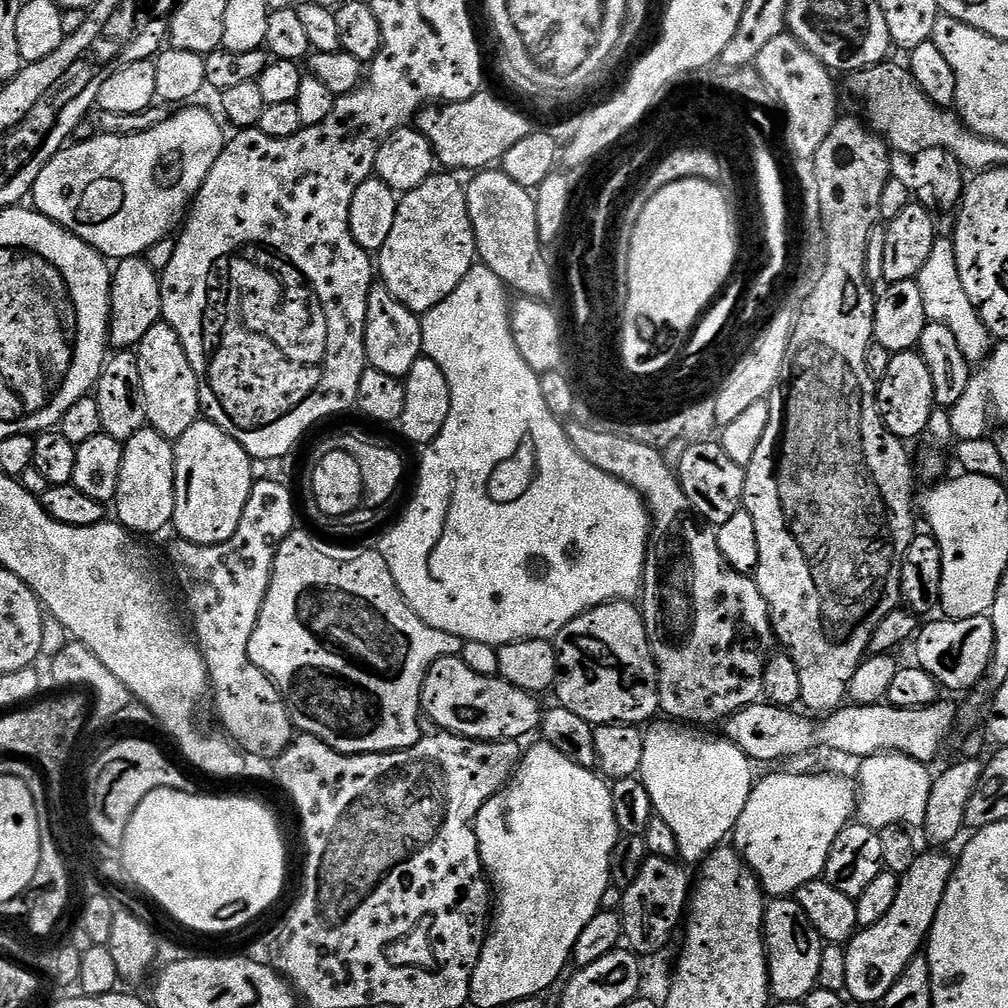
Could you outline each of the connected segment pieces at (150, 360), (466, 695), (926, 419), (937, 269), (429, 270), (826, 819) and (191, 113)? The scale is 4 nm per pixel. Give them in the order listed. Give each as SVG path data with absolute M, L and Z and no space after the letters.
M166 323L150 326L138 346L138 366L142 370L142 390L146 394L148 424L166 439L175 442L201 419L200 383L186 358L186 350L174 329Z
M459 655L443 656L433 662L428 668L428 673L422 686L420 707L423 715L428 716L437 724L437 729L450 732L454 736L464 736L467 740L514 740L523 741L523 736L535 733L539 729L542 719L542 707L535 695L510 682L500 679L499 676L483 676L474 674L461 660Z
M919 351L892 353L886 374L878 381L876 405L880 408L884 425L899 440L911 442L915 436L924 436L928 432L931 414L938 405L934 398L934 378L930 378L930 370Z
M938 238L926 260L922 270L917 276L919 290L926 307L926 314L931 323L947 325L958 339L958 346L970 364L980 364L988 359L994 346L994 338L988 327L977 314L976 307L970 302L966 290L962 290L961 275L958 273L956 246L951 240Z
M444 170L437 171L428 176L426 182L422 182L422 186L399 197L390 238L386 238L378 253L379 279L390 290L390 294L394 294L398 302L402 302L402 306L417 314L426 313L434 306L438 306L438 302L450 298L458 282L466 278L466 274L478 260L470 210L466 206L465 185L459 184L452 176L455 175Z
M776 772L773 776L762 777L761 780L759 777L753 783L746 810L742 810L742 818L738 818L736 823L734 847L755 872L761 888L769 897L788 898L810 881L823 877L826 858L830 854L830 846L834 846L834 838L842 834L842 830L857 812L857 785L853 781L851 784L844 776L831 776L828 772L822 773L821 776L803 776L800 772Z
M184 106L173 111L166 122L133 136L97 134L90 141L69 143L38 174L30 193L35 211L41 212L67 232L82 238L91 248L97 248L109 261L119 262L131 256L144 256L154 242L165 239L172 227L185 219L210 166L218 162L226 143L225 125L204 108Z

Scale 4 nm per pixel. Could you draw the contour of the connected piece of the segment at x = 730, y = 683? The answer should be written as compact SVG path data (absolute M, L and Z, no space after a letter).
M587 423L568 424L566 431L568 440L578 450L578 454L582 454L582 458L586 458L586 462L590 462L590 466L598 466L598 470L602 470L606 474L610 474L614 478L618 478L622 482L626 482L633 490L643 498L647 504L650 513L650 543L648 545L648 561L644 567L644 586L642 589L642 611L644 614L644 625L648 631L648 641L652 643L652 657L656 659L656 669L660 671L660 712L665 717L671 718L676 722L683 722L688 726L708 726L704 724L716 724L728 719L738 710L742 710L746 706L757 703L764 695L764 687L762 686L762 678L764 671L768 665L768 657L773 655L774 633L772 631L772 614L767 602L762 598L760 587L756 585L755 579L751 575L734 570L726 562L726 558L722 554L722 550L718 550L718 538L715 531L705 521L701 520L695 512L692 511L692 503L686 498L686 494L680 485L679 475L670 465L664 461L665 453L659 448L651 448L643 445L642 442L635 441L625 435L623 431L615 430L612 432L592 430Z

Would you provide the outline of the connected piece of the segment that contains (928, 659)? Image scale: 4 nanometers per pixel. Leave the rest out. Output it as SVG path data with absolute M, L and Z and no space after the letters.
M991 615L957 620L936 619L929 619L914 637L915 663L922 670L929 672L939 682L941 689L948 691L949 688L952 692L975 689L988 675L988 667L994 654L994 626Z

